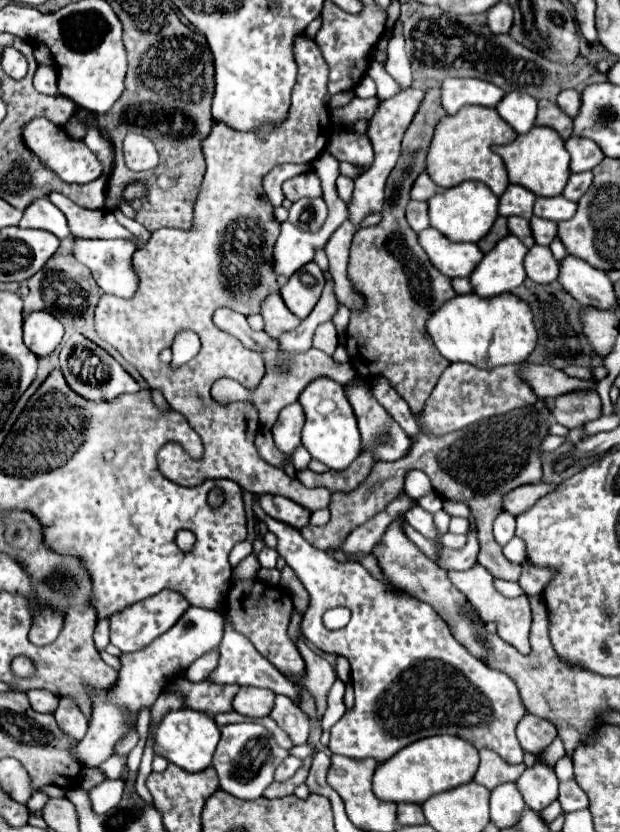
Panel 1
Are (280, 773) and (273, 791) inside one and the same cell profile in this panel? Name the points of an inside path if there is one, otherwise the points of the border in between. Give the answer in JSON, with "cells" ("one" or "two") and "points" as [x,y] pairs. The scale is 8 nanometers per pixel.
{"cells":"two","points":[[274,781],[286,782],[287,780],[289,780],[289,778],[292,778],[299,771],[299,768],[301,768],[301,766],[303,765],[303,760]]}

